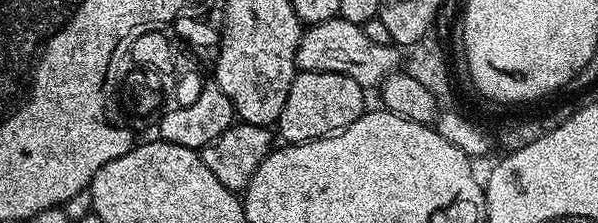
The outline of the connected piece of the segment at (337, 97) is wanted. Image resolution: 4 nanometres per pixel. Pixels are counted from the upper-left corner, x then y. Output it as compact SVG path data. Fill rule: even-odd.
M336 72L295 73L288 88L288 100L284 100L284 109L280 111L276 123L276 134L286 144L296 142L315 142L317 138L328 138L339 130L346 130L360 115L367 113L367 91L352 76Z

